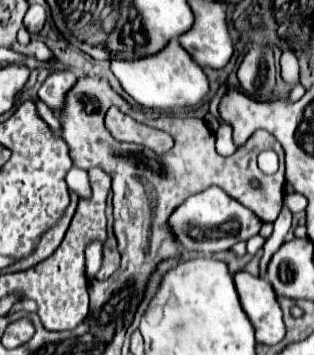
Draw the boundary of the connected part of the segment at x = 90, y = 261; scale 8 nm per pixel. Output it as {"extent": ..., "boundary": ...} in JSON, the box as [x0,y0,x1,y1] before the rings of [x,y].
{"extent":[85,240,101,280],"boundary":[[[93,240],[87,244],[85,248],[85,268],[87,268],[87,278],[93,280],[99,266],[101,266],[101,242],[99,240]]]}

